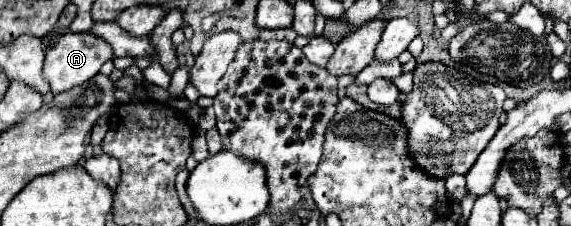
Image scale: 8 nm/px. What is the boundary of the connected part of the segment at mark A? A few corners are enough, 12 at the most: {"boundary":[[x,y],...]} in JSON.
{"boundary":[[65,33],[47,49],[43,77],[57,95],[115,57],[93,33]]}

